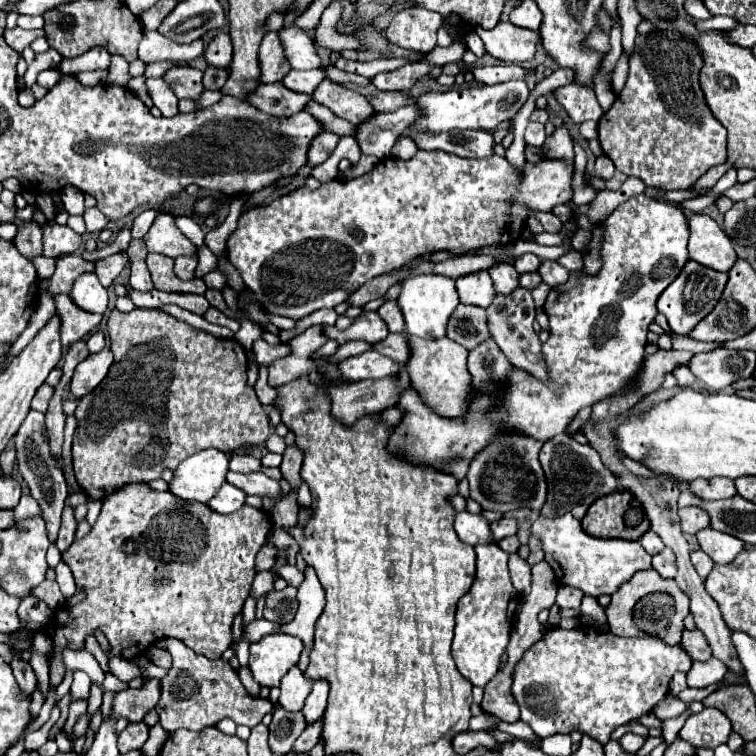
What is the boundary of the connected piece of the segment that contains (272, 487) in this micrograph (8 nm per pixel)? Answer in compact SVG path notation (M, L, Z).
M229 471L229 473L227 473L227 481L229 481L231 485L243 489L247 495L269 497L269 499L273 499L275 503L287 497L287 495L283 495L279 481L267 477L263 471L255 471L255 473L249 473L249 475Z

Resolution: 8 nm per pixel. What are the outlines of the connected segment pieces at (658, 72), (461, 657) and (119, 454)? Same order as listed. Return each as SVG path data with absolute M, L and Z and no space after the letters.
M647 33L637 35L629 59L629 75L613 107L599 119L599 141L605 155L619 171L643 179L649 187L687 189L713 165L727 163L727 131L711 115L699 87L701 53L693 39L681 33Z
M487 543L475 547L477 551L477 577L471 585L469 593L465 593L457 603L457 625L455 625L455 639L453 639L453 659L457 663L459 673L469 679L473 685L485 687L497 669L503 655L503 649L509 643L509 633L513 627L513 615L521 601L521 595L515 591L509 571L505 553L499 545Z
M135 307L129 313L113 309L109 319L107 319L107 329L109 329L111 351L115 355L115 361L109 369L109 375L101 381L101 385L97 389L93 389L89 395L79 399L79 405L75 411L77 431L73 437L73 467L75 467L77 483L81 485L81 489L85 491L87 497L103 501L103 497L119 491L121 487L125 487L129 483L151 483L155 479L161 479L163 471L167 471L167 469L175 471L175 467L183 459L199 453L203 449L209 449L209 447L219 449L223 453L231 453L239 447L259 445L259 443L267 441L267 437L271 435L271 423L269 423L269 417L267 417L265 409L261 407L255 391L247 385L247 365L249 365L247 353L235 339L215 339L211 333L205 333L205 331L199 331L199 329L187 325L187 323L181 323L173 315L169 315L161 309L145 309L145 307Z

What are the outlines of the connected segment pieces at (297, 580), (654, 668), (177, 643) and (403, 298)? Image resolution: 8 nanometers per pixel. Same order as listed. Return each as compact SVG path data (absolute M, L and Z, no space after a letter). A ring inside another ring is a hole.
M285 565L285 567L279 567L279 571L277 571L289 585L295 585L295 587L299 587L301 583L303 583L303 579L305 579L305 575L295 567L295 565Z
M551 627L515 665L513 697L520 707L520 719L529 723L542 739L575 729L605 745L615 727L653 711L667 695L673 673L689 671L691 663L691 657L679 645L671 647L657 639L619 637L595 627L575 627L571 631ZM531 697L555 699L557 713L549 715L545 707L525 701Z
M181 639L165 641L167 651L173 655L173 667L169 669L169 675L161 679L161 699L155 711L159 713L159 723L167 733L173 733L181 727L201 731L203 727L217 725L225 717L231 717L237 725L255 727L261 723L263 715L273 713L273 703L269 699L251 697L241 685L237 671L227 661L197 655Z
M409 275L401 283L399 293L399 309L405 317L405 331L423 339L437 339L445 335L447 319L459 303L459 295L455 291L455 281L443 275Z

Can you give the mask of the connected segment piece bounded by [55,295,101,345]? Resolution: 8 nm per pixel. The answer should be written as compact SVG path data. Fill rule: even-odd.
M57 295L55 307L57 307L55 313L61 323L61 343L63 345L71 345L83 339L87 333L95 331L101 323L101 315L75 307L75 303L71 303L71 295Z

